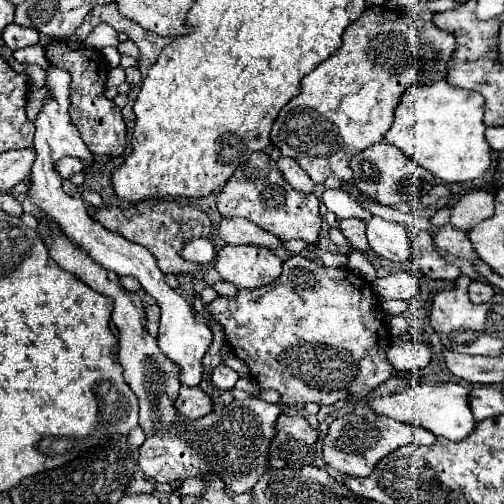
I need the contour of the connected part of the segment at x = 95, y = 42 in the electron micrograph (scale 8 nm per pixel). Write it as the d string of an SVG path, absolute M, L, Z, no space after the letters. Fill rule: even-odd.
M98 24L88 38L84 40L86 48L106 48L106 46L118 46L118 38L116 38L116 30L108 24Z

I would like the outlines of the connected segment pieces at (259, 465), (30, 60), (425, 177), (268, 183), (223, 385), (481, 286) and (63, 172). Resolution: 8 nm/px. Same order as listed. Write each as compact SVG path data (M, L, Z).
M50 222L50 258L66 272L78 276L92 290L106 294L114 300L112 320L118 326L118 346L120 364L124 366L124 380L140 400L140 426L146 434L140 446L140 470L156 482L176 484L184 478L198 478L202 472L212 472L222 478L230 492L250 492L262 472L266 470L268 446L276 434L274 422L282 414L280 404L268 404L260 398L234 400L232 404L206 414L198 420L188 420L180 416L172 402L178 396L178 370L176 366L158 350L156 338L146 330L146 316L142 306L142 296L138 292L128 292L122 288L118 276L102 266L98 266L82 248L66 238L54 222Z
M40 44L22 48L22 50L16 50L16 52L14 52L14 58L16 58L18 62L24 62L24 64L38 64L38 66L42 66L42 68L48 68L48 66L50 66L50 62L46 60L44 50L42 50Z
M378 144L372 146L360 154L356 154L350 160L350 168L354 172L352 182L362 190L364 194L370 194L376 202L394 206L398 202L418 202L424 194L430 192L430 188L436 184L434 176L426 172L422 166L418 166L414 160L406 158L398 148L390 144Z
M254 152L248 162L238 166L238 170L216 196L216 208L222 216L246 218L276 238L296 238L304 240L308 246L320 240L322 216L318 214L318 204L320 200L314 194L302 194L286 182L282 174L270 166L270 156L266 152Z
M220 364L212 374L212 384L220 390L232 390L236 380L238 380L238 374L232 368L224 366L224 364Z
M472 282L468 286L468 296L470 296L470 302L474 302L474 304L484 304L494 294L496 294L496 290L490 284L486 284L486 282Z
M64 156L64 158L60 158L54 166L56 166L56 172L60 174L62 180L70 178L70 176L76 174L76 172L82 172L82 168L84 168L84 164L82 164L78 158L72 158L72 156Z

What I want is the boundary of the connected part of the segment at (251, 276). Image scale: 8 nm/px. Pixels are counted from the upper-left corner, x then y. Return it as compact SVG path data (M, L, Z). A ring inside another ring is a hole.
M224 246L218 250L214 260L214 268L220 278L236 284L238 288L260 288L282 274L280 258L262 246Z

